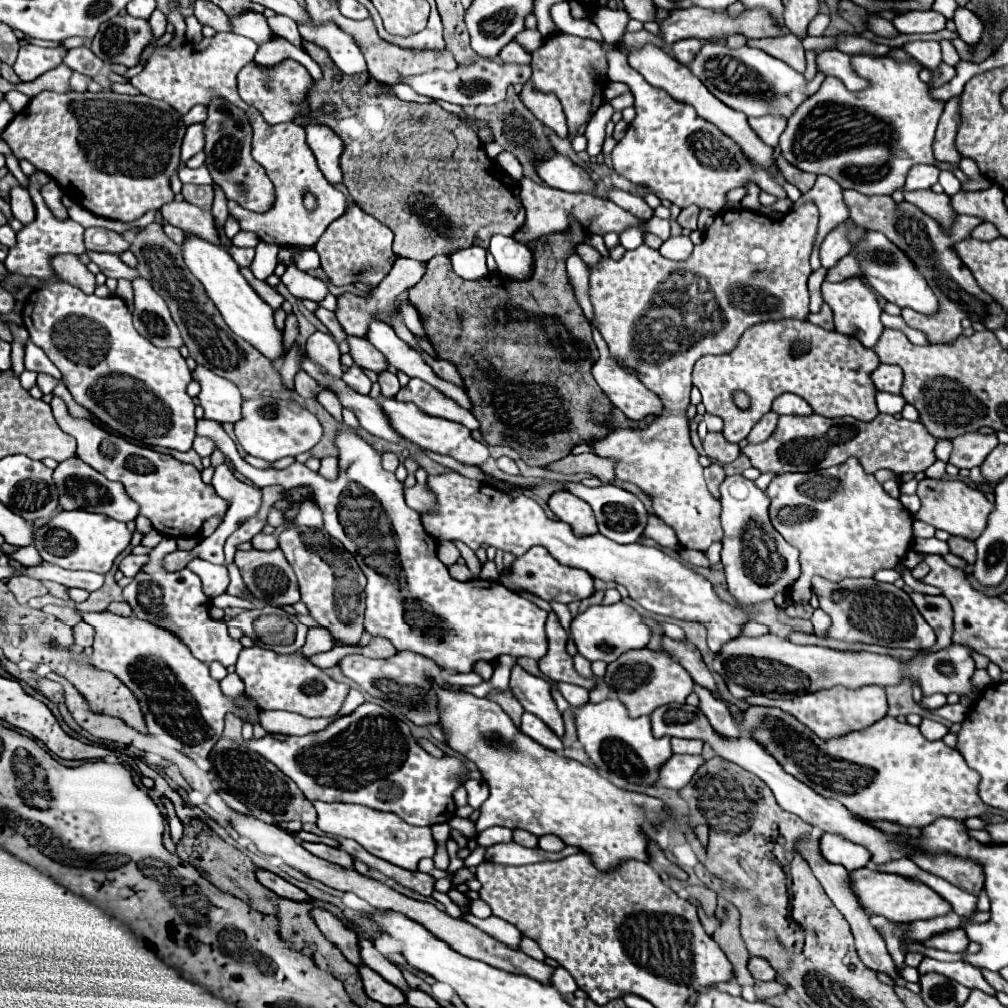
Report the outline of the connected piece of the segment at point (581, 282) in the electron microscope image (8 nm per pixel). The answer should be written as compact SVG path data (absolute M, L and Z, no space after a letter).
M572 254L566 261L566 271L570 275L570 281L576 289L576 297L578 297L578 303L582 305L584 309L584 315L590 319L590 299L588 299L588 277L586 277L586 265L578 254Z

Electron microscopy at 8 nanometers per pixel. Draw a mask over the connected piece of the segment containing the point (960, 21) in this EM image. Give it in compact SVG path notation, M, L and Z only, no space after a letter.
M960 7L958 11L956 11L956 15L954 15L954 23L956 23L956 33L958 33L958 37L964 41L964 43L968 43L970 47L976 47L978 43L980 43L980 39L982 39L982 21L972 13L972 11L968 11L966 7Z

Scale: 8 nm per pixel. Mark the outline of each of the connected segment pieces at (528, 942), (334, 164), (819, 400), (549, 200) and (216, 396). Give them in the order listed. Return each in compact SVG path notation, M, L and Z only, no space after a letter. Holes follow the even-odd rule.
M522 937L520 939L520 951L526 953L528 957L532 957L532 959L538 959L538 961L544 961L546 959L544 953L542 953L542 949L538 947L538 943L532 941L530 937Z
M308 125L306 135L308 135L308 145L314 151L316 163L324 173L324 177L332 185L342 183L342 169L338 159L342 155L344 145L340 137L330 127L322 127L322 125Z
M784 319L782 323L768 321L746 329L738 345L728 355L704 355L696 361L692 371L694 387L702 393L702 403L710 415L718 415L724 421L724 437L732 443L740 443L748 437L752 427L764 413L770 411L772 401L782 393L800 395L810 407L824 417L850 415L858 421L872 421L878 415L876 387L872 383L872 371L880 365L872 349L862 349L858 341L842 337L838 331L826 331L810 321ZM794 329L794 341L780 341L780 331ZM746 391L752 399L748 411L734 407L732 393Z
M526 177L520 181L520 189L522 189L520 201L526 209L526 223L522 225L520 233L514 235L518 241L528 241L538 235L550 235L550 233L560 233L568 229L570 227L568 215L572 215L588 233L596 233L596 235L606 235L610 231L622 233L624 229L640 223L640 221L634 221L634 217L630 217L630 213L626 213L624 209L618 209L618 205L614 205L612 201L606 201L592 193L568 193L548 185L538 185Z
M200 365L194 371L194 379L202 385L198 401L204 409L206 419L218 423L234 423L242 419L242 395L234 383L220 379Z

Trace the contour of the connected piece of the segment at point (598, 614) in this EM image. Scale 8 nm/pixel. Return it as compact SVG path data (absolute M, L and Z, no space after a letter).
M620 601L620 603L614 603L614 605L594 605L586 613L580 613L572 621L570 637L574 639L574 643L578 647L578 653L584 655L588 661L600 659L600 661L612 663L626 651L648 647L652 631L644 623L644 619L638 611L634 611L632 607L628 607Z

